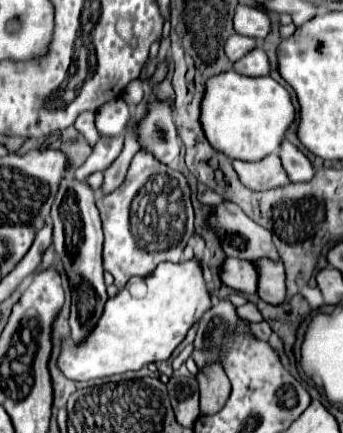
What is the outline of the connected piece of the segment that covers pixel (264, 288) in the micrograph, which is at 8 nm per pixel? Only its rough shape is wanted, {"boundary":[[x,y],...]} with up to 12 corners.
{"boundary":[[257,259],[257,295],[279,305],[285,301],[281,261]]}

